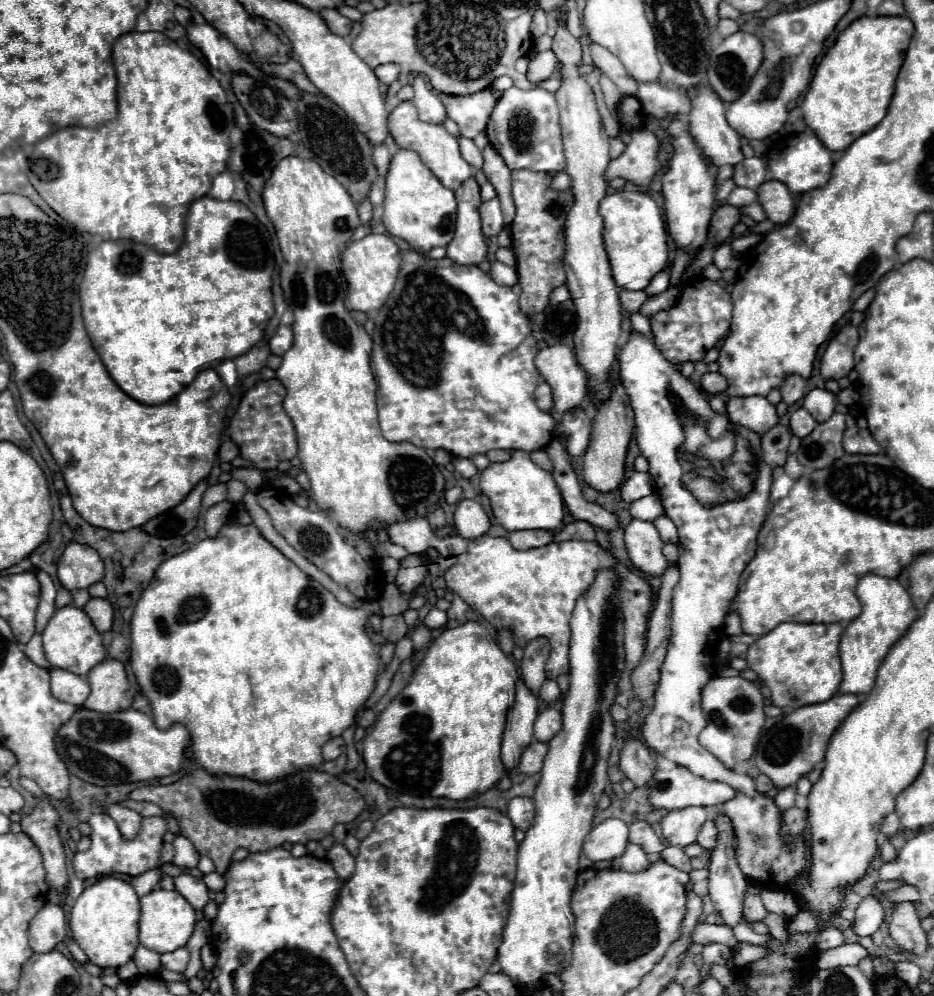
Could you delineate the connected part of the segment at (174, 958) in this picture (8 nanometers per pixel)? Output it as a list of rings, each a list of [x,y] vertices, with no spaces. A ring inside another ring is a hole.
[[[178,948],[174,952],[162,954],[162,966],[174,972],[184,972],[188,960],[190,960],[190,952],[186,948]]]

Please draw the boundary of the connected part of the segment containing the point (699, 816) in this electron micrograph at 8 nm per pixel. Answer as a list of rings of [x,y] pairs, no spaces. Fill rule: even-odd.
[[[682,808],[668,812],[662,820],[662,834],[672,846],[688,846],[696,842],[696,836],[706,822],[704,808]]]

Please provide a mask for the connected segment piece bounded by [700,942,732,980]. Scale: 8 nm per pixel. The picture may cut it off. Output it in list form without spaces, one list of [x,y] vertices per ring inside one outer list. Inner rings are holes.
[[[712,942],[712,944],[704,946],[702,956],[704,956],[704,968],[700,970],[700,974],[702,974],[702,980],[706,980],[706,978],[710,978],[710,974],[708,974],[710,966],[712,964],[726,964],[726,960],[732,956],[732,952],[730,952],[728,946]]]

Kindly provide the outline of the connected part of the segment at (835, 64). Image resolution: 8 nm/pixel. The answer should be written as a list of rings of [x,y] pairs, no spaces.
[[[862,16],[854,20],[844,32],[836,36],[834,46],[824,54],[820,64],[816,66],[814,78],[802,103],[789,114],[790,123],[802,119],[810,130],[824,142],[824,146],[832,152],[846,150],[858,136],[870,132],[884,116],[894,94],[894,80],[904,62],[906,48],[914,34],[914,24],[908,16]]]

